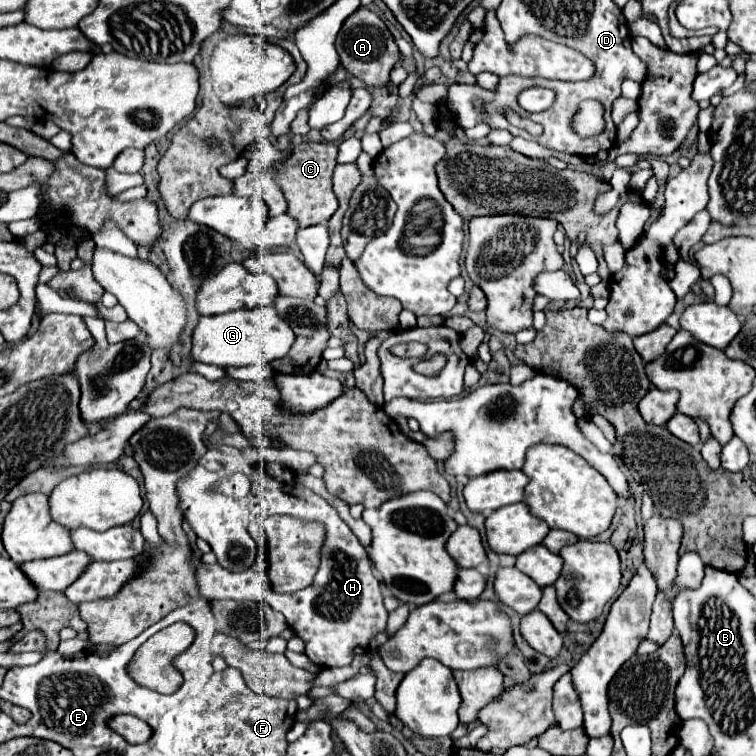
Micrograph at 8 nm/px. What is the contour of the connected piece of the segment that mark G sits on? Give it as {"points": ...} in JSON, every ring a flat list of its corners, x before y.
{"points":[[274,306,266,308,242,308,220,316,200,316,192,334,192,358,204,364,226,366,248,366,248,364,270,364,272,360,284,358,294,344,294,332,284,322]]}

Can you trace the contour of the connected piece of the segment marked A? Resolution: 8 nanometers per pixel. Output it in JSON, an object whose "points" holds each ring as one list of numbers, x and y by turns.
{"points":[[358,8,352,16,346,18,346,22,338,34,338,40,336,40,336,50,340,54,342,66,352,76,356,76,356,78,364,80,368,86,376,86,376,88,390,84,390,70,400,60,400,50,394,42,394,36,386,28,386,24,368,8]]}

